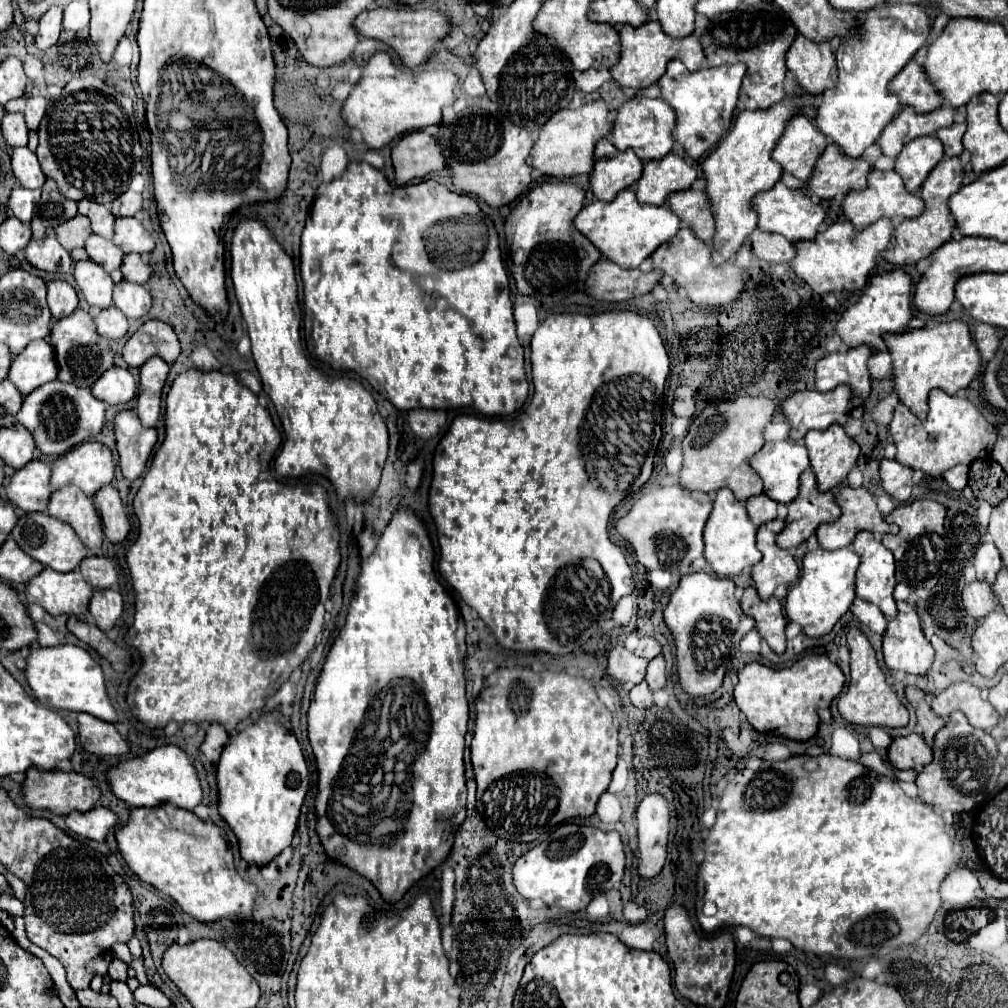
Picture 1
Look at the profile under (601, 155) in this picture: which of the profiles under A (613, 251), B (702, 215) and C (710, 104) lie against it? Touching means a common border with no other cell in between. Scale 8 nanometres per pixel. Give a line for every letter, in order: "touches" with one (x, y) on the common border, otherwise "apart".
A: touches (615, 195)
B: apart
C: apart

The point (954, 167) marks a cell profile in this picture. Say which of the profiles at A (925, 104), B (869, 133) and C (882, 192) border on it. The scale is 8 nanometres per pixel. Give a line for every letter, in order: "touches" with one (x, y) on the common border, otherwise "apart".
A: apart
B: apart
C: touches (916, 216)

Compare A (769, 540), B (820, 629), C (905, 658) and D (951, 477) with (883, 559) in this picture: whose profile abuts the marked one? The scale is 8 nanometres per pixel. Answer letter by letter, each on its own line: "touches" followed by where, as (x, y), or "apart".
A: apart
B: touches (857, 568)
C: touches (897, 612)
D: apart

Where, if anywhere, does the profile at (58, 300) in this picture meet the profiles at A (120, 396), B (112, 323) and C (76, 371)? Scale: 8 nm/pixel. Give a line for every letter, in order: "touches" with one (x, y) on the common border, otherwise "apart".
A: apart
B: apart
C: touches (67, 316)

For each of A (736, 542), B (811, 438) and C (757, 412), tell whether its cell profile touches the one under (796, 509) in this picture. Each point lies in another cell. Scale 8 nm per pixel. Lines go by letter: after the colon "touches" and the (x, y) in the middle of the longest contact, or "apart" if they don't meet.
A: apart
B: touches (816, 482)
C: apart

